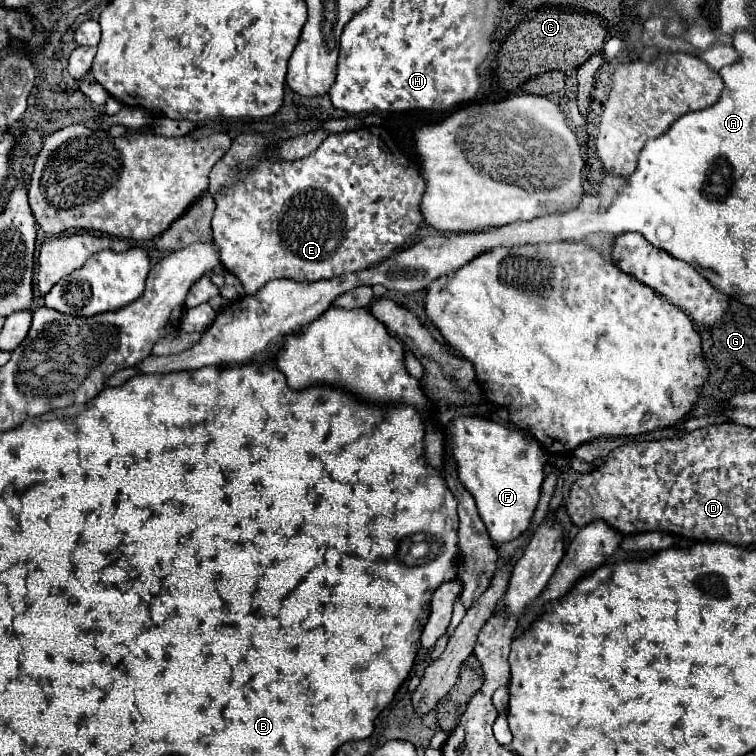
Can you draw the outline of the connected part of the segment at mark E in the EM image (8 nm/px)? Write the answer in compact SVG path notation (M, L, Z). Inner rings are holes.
M360 127L354 131L330 133L312 155L292 161L292 163L282 161L282 159L260 159L258 165L246 163L250 159L250 155L260 153L260 157L262 157L262 145L270 145L270 141L262 139L262 135L258 135L258 133L240 133L238 137L234 137L228 153L210 171L210 191L216 197L216 211L214 211L214 219L212 219L214 241L220 247L220 259L224 263L224 267L242 281L246 295L258 293L272 279L292 279L298 283L314 283L320 279L330 279L330 277L338 277L344 273L356 273L356 271L374 267L374 265L386 261L388 257L392 257L396 251L400 251L402 245L406 243L406 239L424 221L420 203L422 203L422 195L426 191L426 187L424 187L426 179L424 179L422 171L392 143L392 139L388 139L386 135L382 137L376 127Z

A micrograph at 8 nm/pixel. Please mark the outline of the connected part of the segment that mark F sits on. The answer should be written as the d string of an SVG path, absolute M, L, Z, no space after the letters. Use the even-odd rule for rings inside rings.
M454 417L446 423L446 431L450 433L458 479L472 493L492 541L506 543L516 539L528 529L538 505L548 453L526 431L522 433L484 417Z

